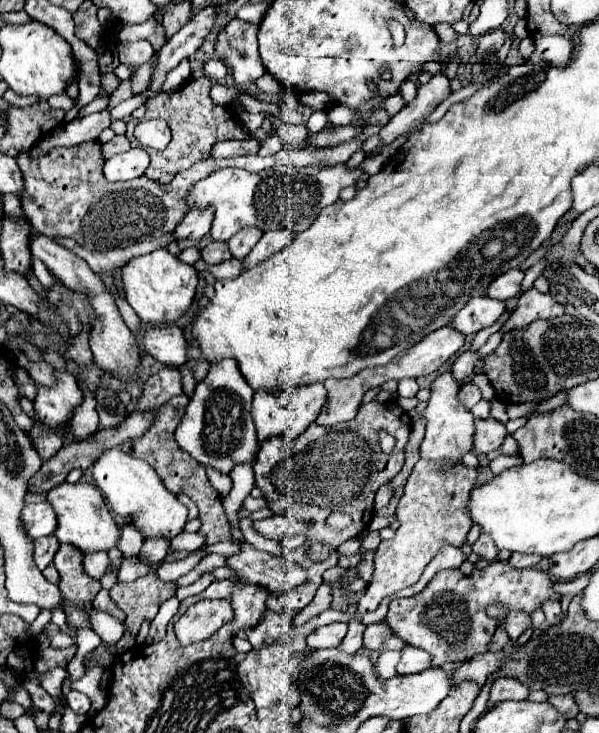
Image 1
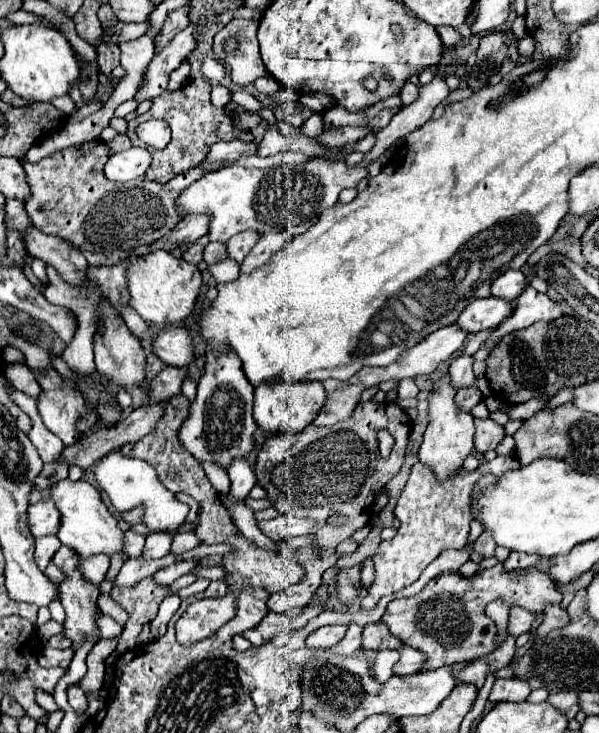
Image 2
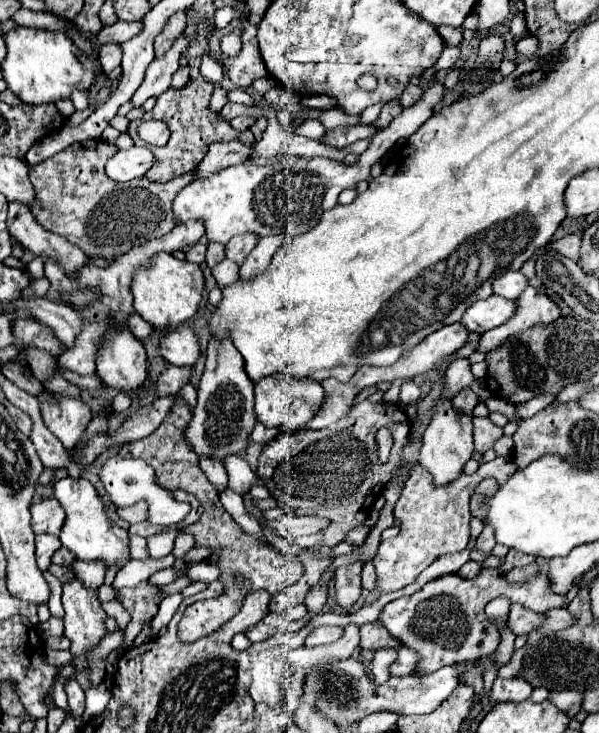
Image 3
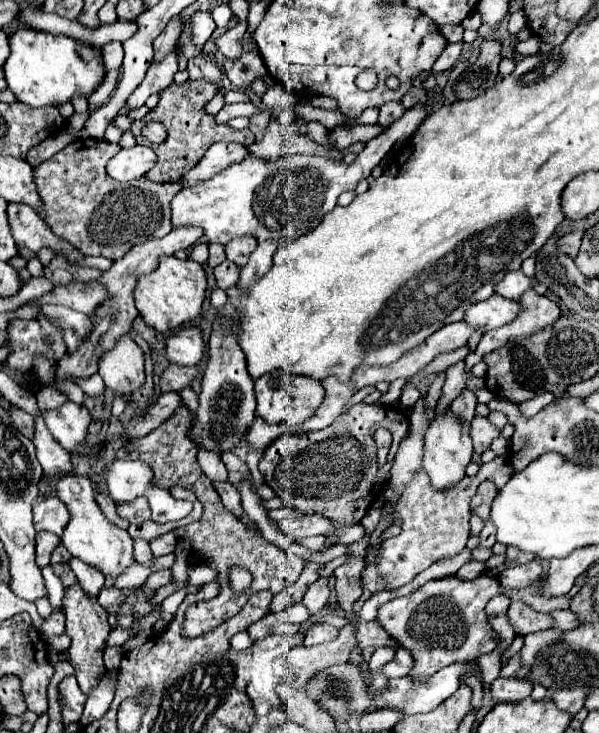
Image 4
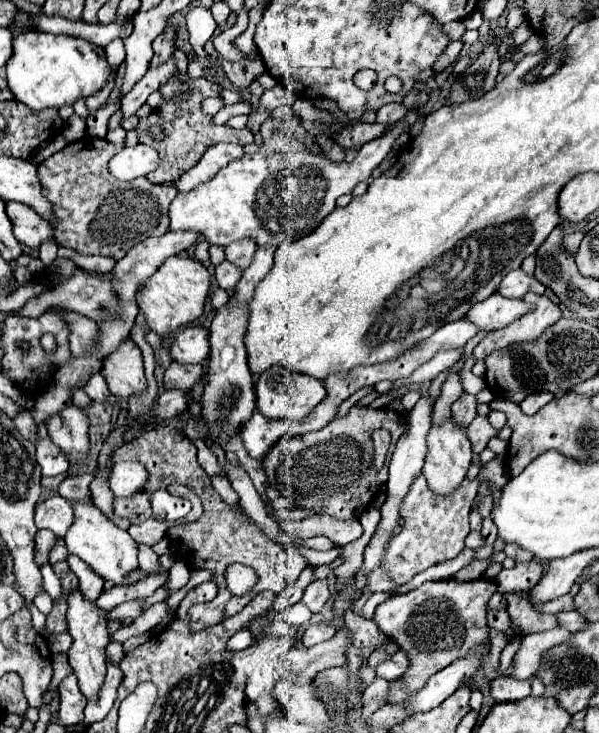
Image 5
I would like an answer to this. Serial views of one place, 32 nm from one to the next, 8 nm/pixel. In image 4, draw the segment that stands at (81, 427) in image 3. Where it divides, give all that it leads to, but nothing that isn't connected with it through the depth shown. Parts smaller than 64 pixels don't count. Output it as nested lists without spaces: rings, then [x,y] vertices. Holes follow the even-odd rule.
[[[66,402],[62,408],[46,412],[44,422],[54,440],[72,456],[82,456],[86,452],[84,448],[90,424],[90,414],[86,406]]]

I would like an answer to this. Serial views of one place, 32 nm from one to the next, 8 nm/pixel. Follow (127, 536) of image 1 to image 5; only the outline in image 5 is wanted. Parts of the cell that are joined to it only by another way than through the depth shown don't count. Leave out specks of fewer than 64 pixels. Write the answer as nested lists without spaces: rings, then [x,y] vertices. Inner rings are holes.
[[[138,544],[138,562],[140,562],[140,570],[144,570],[146,576],[158,576],[166,572],[160,566],[160,556],[146,544]]]

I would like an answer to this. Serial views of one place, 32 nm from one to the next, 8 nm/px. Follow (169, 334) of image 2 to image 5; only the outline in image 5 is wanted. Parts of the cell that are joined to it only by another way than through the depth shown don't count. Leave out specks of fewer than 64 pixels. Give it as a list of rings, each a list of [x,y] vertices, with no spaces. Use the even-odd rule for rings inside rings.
[[[192,326],[176,334],[172,342],[172,358],[184,364],[200,364],[210,354],[210,330],[204,326]]]

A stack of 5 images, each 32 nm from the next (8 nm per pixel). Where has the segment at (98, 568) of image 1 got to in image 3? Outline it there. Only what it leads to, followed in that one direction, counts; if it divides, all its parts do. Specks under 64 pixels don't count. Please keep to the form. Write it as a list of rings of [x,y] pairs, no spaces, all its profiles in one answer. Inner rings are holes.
[[[76,560],[72,564],[72,570],[80,578],[82,584],[86,584],[90,590],[98,590],[104,584],[104,564],[102,562],[82,562]]]

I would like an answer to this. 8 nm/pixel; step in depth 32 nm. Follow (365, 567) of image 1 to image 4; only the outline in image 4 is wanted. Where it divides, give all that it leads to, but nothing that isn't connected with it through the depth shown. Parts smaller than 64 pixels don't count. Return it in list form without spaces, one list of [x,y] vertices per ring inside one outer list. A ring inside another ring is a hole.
[[[368,568],[364,572],[364,588],[370,588],[370,592],[380,592],[380,590],[386,590],[386,580],[378,574],[376,568]]]

